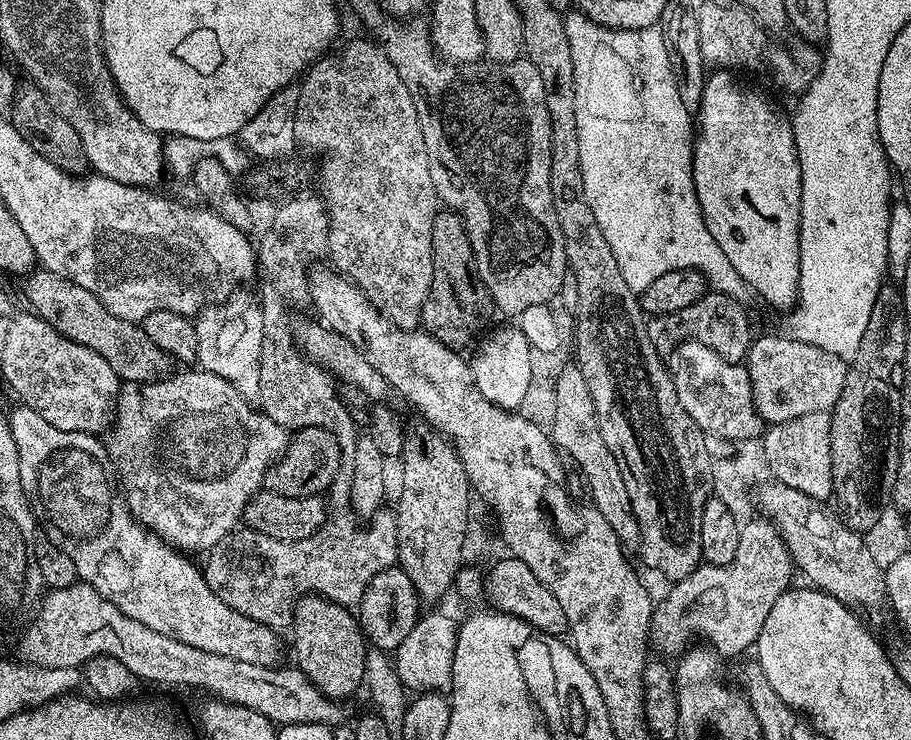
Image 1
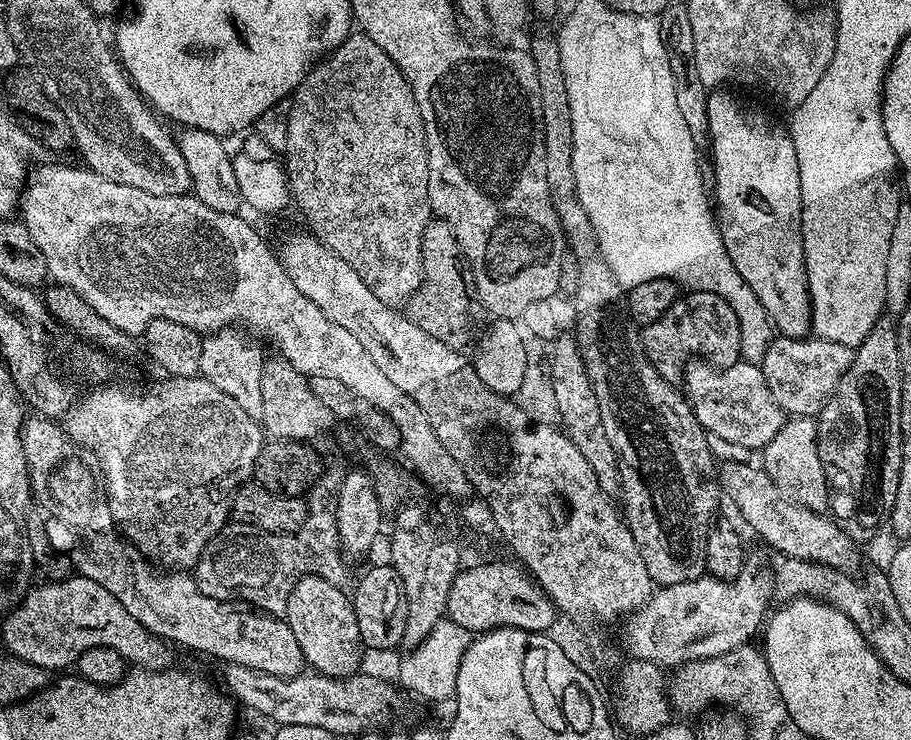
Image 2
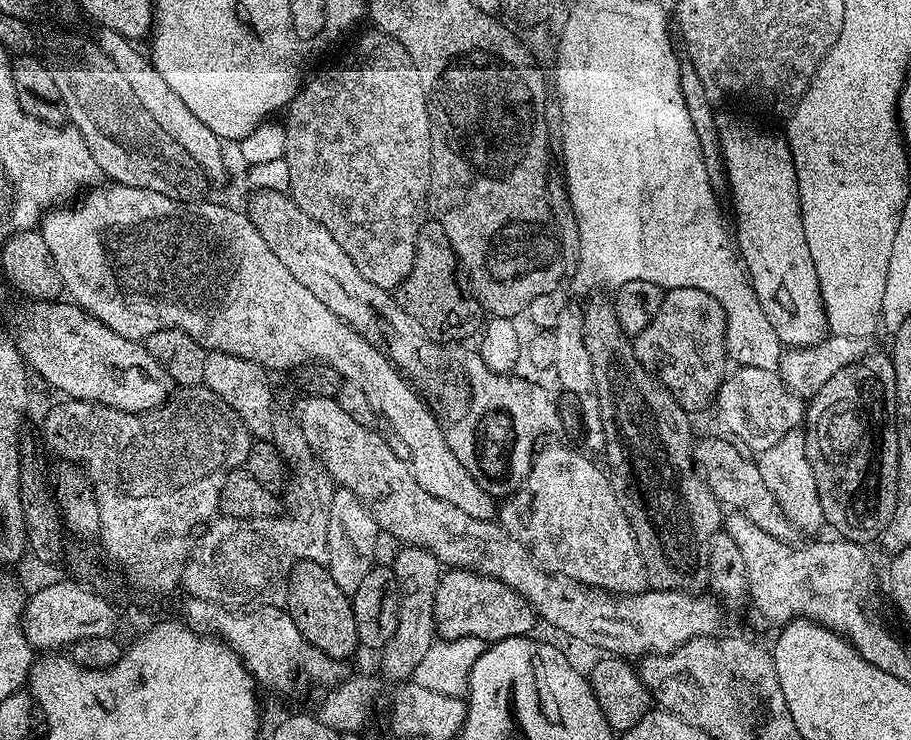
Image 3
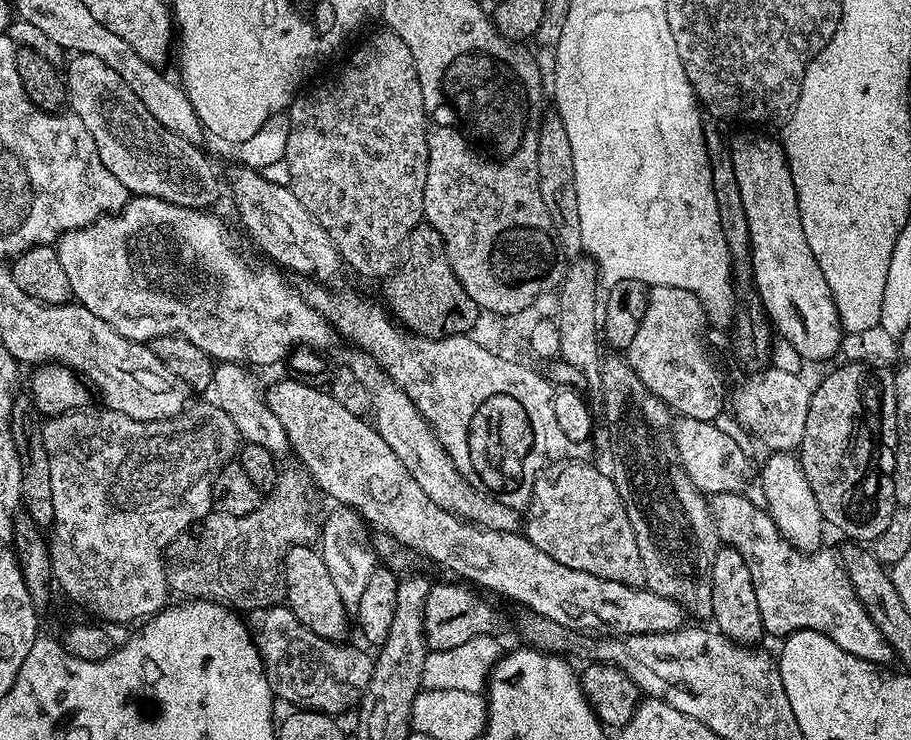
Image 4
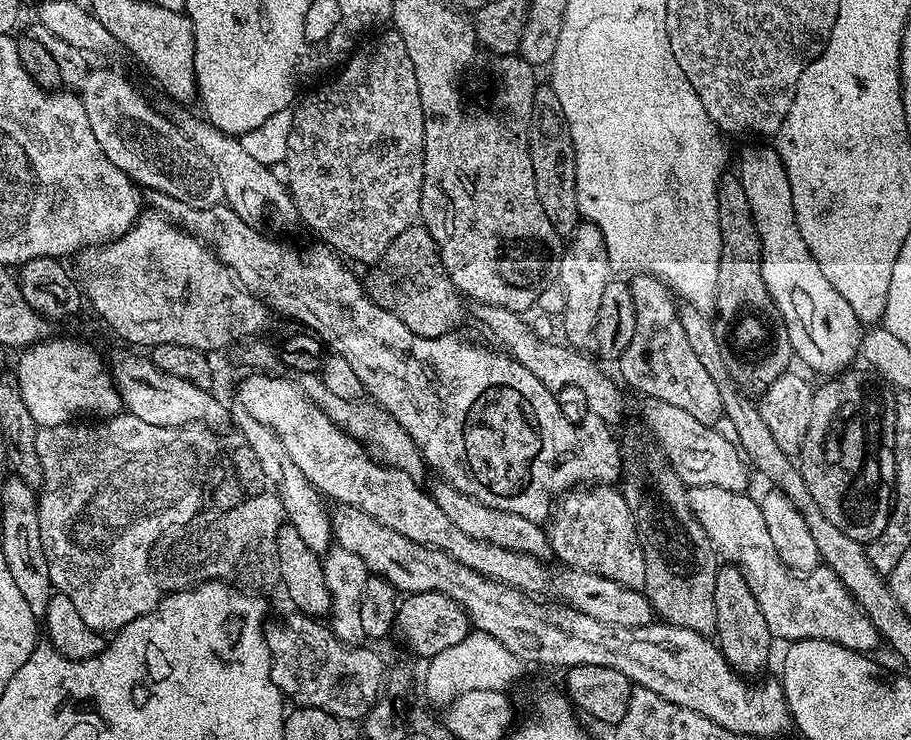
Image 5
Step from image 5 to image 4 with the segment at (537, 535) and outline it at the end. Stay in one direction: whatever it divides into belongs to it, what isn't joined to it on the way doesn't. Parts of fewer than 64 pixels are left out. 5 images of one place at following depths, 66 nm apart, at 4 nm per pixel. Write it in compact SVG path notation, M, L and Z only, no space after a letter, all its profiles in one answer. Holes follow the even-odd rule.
M357 351L356 357L350 361L350 367L354 378L366 386L366 390L372 399L371 415L376 416L374 427L377 432L382 434L386 446L394 450L394 454L406 466L406 470L422 486L426 493L426 498L434 502L434 506L442 506L450 514L460 517L461 520L467 520L478 528L494 530L498 532L519 533L522 528L522 516L519 511L470 486L468 480L458 474L458 470L446 454L444 448L436 438L436 433L432 431L420 411L414 406L412 399L407 396L404 389L395 384L378 366L372 356L367 356L365 352Z

